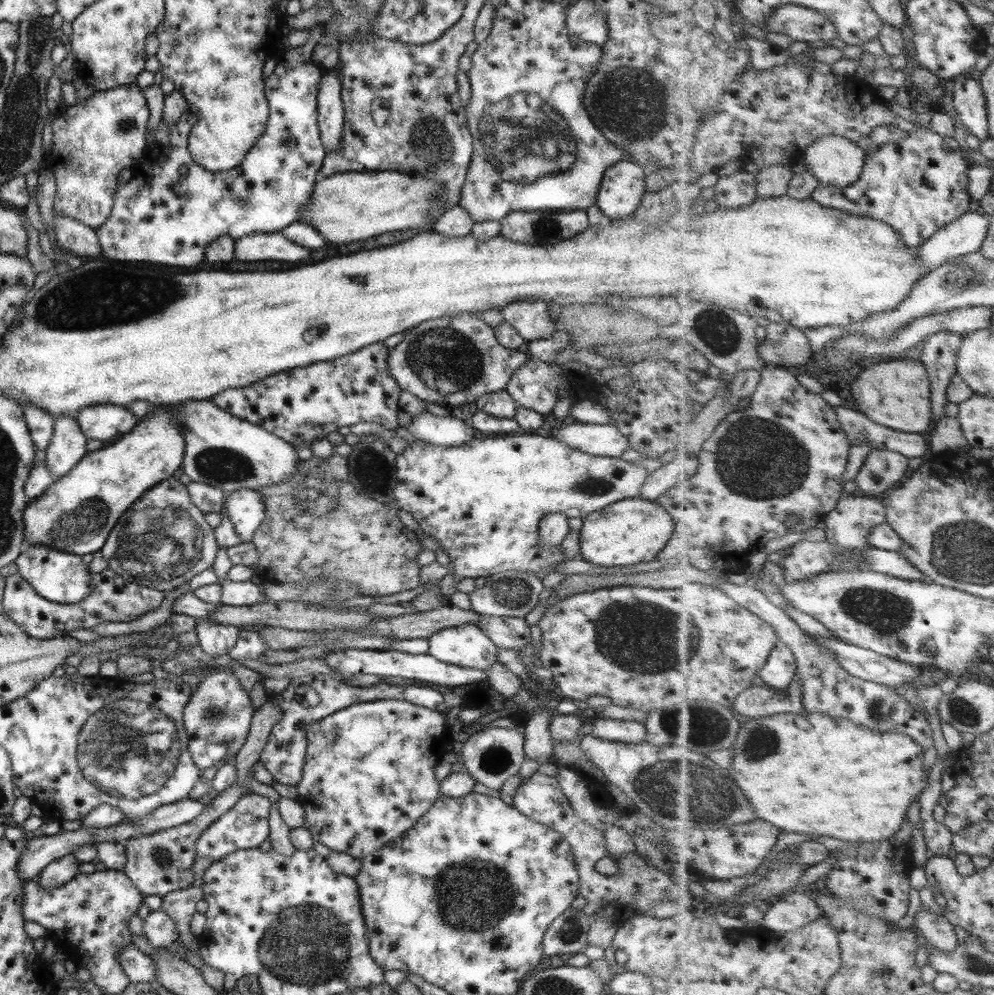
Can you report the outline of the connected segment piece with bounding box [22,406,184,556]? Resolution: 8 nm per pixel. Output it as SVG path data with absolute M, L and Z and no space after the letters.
M154 406L155 410L149 410L140 421L136 422L136 425L129 431L126 432L121 438L116 442L109 444L109 446L97 449L95 451L90 451L75 464L75 467L72 468L65 476L55 479L43 492L42 496L33 498L29 501L29 504L26 506L26 510L22 511L22 521L24 524L23 527L23 536L24 542L29 545L43 545L52 549L57 549L63 552L68 552L77 556L82 556L83 554L92 554L96 550L100 550L105 542L105 539L108 537L110 530L116 525L118 519L124 514L127 510L145 491L149 490L152 486L155 486L157 483L160 483L162 480L172 476L173 472L181 467L181 462L183 459L184 453L184 440L182 437L182 432L180 429L180 422L176 419L176 416L168 411L165 407Z

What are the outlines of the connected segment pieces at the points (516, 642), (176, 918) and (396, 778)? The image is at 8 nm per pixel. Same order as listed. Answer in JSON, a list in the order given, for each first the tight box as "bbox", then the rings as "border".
[{"bbox":[478,616,531,650],"border":[[[480,616],[478,626],[498,648],[521,650],[531,641],[524,619],[513,616]]]},{"bbox":[160,881,202,951],"border":[[[199,881],[189,888],[172,890],[161,898],[160,909],[175,923],[178,941],[188,949],[197,951],[198,938],[190,931],[190,922],[192,914],[196,912],[194,904],[202,899]]]},{"bbox":[294,700,450,859],"border":[[[393,700],[393,702],[361,702],[349,706],[347,709],[337,710],[321,721],[303,728],[306,737],[306,753],[304,754],[304,763],[301,769],[300,779],[294,784],[297,790],[296,802],[303,806],[304,821],[302,827],[309,831],[309,834],[318,842],[328,848],[330,852],[339,852],[348,854],[350,857],[362,859],[372,850],[383,848],[392,844],[396,838],[399,838],[425,814],[427,810],[435,803],[438,798],[438,780],[434,770],[440,762],[440,759],[450,750],[450,740],[448,725],[450,718],[443,713],[414,706],[406,701]]]}]

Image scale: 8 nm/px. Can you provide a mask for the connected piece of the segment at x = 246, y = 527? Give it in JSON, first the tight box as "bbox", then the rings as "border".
{"bbox":[223,489,266,543],"border":[[[249,489],[225,492],[223,508],[233,523],[240,543],[252,539],[252,534],[262,524],[262,519],[266,515],[262,494]]]}

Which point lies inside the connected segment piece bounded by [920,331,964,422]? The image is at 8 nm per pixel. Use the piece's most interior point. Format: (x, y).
(940, 354)

